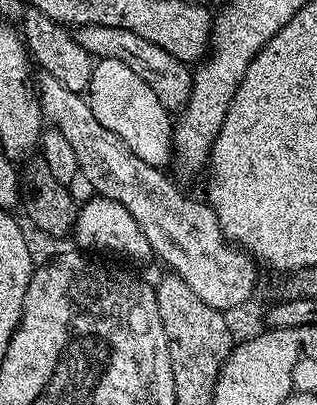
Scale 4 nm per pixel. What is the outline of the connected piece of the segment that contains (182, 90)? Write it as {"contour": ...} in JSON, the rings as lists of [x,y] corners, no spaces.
{"contour":[[[81,25],[74,30],[74,35],[77,43],[81,43],[92,58],[117,59],[125,63],[125,67],[137,71],[137,75],[141,75],[141,79],[153,87],[153,95],[157,95],[161,107],[165,107],[168,113],[178,114],[189,103],[193,73],[188,62],[173,59],[173,55],[169,55],[169,51],[161,51],[157,43],[149,43],[149,39],[141,39],[141,35],[133,35],[133,31],[125,31],[121,27]]]}

